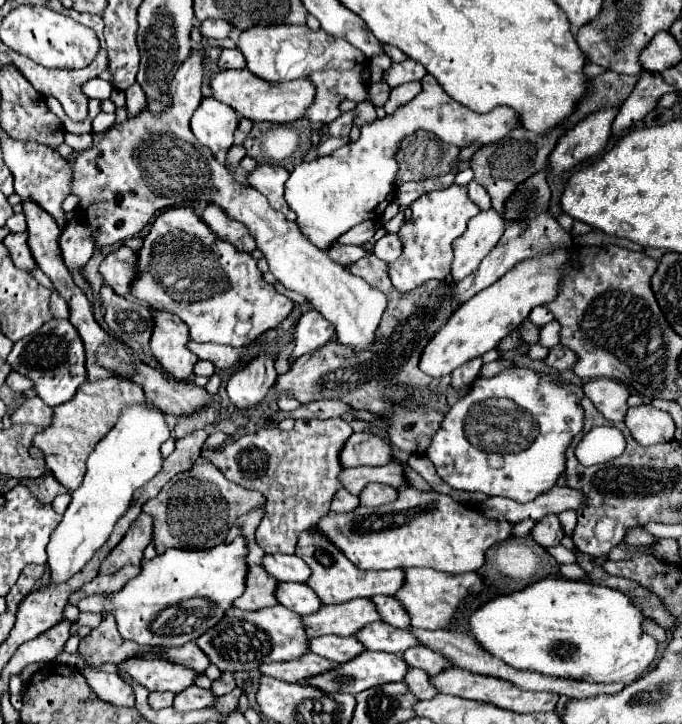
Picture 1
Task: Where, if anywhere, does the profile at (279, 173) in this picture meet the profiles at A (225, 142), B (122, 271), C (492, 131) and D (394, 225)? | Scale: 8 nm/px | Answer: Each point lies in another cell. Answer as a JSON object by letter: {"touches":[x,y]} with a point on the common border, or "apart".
{"A":"apart","B":"apart","C":{"touches":[286,201]},"D":"apart"}

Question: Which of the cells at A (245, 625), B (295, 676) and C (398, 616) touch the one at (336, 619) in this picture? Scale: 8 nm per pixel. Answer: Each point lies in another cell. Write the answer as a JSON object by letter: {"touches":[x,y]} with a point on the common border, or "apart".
{"A":{"touches":[304,628]},"B":"apart","C":{"touches":[376,608]}}

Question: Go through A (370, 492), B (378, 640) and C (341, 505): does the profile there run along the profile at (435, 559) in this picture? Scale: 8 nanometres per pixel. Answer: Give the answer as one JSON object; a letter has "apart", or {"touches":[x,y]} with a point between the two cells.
{"A":{"touches":[381,504]},"B":"apart","C":{"touches":[344,512]}}

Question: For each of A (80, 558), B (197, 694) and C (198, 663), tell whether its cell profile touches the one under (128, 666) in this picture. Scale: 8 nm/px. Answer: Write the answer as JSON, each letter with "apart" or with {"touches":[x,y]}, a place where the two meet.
{"A":"apart","B":{"touches":[185,688]},"C":{"touches":[172,662]}}

